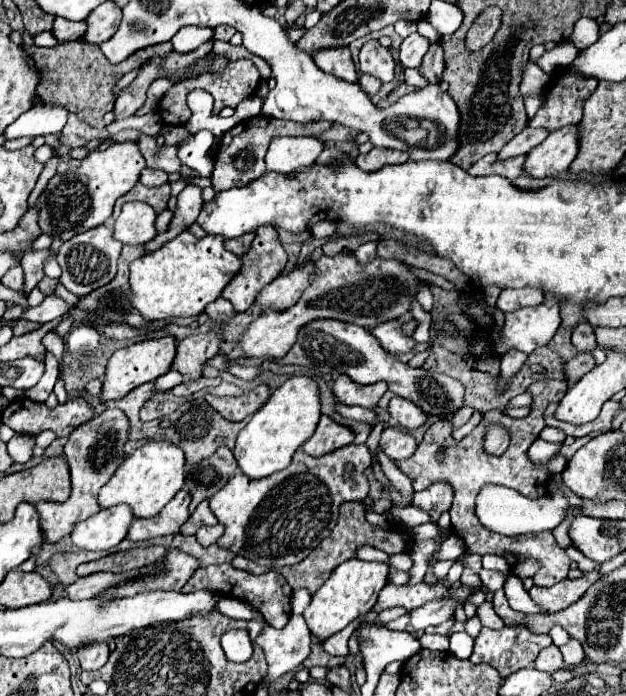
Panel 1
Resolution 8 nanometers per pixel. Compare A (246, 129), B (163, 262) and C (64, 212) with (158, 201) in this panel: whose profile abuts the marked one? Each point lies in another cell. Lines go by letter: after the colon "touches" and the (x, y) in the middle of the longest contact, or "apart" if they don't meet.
A: apart
B: apart
C: touches (121, 196)

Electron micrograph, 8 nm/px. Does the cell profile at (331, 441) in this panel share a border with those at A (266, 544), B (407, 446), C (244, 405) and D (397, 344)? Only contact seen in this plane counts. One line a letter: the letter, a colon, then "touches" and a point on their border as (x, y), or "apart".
A: touches (324, 454)
B: apart
C: apart
D: apart

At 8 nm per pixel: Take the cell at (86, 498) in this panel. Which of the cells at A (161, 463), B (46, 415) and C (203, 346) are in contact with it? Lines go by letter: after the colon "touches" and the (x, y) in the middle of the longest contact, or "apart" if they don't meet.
A: touches (105, 483)
B: touches (78, 426)
C: apart

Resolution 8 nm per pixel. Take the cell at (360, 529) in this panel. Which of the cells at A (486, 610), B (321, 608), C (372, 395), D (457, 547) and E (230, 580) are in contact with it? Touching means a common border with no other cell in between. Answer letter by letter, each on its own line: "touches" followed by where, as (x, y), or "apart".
A: apart
B: touches (332, 572)
C: apart
D: apart
E: touches (285, 579)

